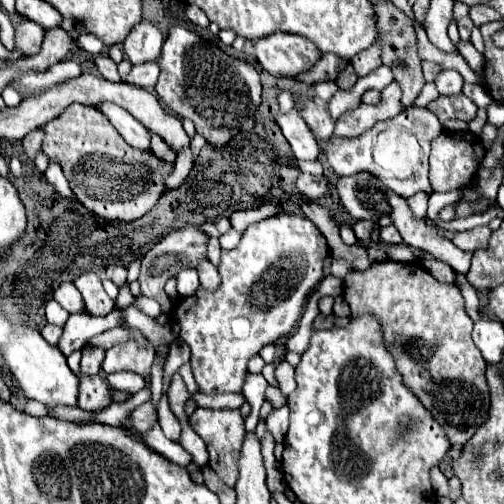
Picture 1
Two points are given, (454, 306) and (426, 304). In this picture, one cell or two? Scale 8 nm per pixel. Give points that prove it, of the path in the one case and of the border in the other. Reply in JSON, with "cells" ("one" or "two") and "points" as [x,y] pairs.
{"cells":"one","points":[[439,301]]}

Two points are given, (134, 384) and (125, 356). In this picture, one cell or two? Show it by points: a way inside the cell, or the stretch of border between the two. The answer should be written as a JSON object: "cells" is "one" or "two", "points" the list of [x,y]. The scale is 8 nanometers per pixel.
{"cells":"two","points":[[104,376],[113,373],[118,373],[119,371],[126,371],[129,373],[140,375],[143,379],[148,380]]}

